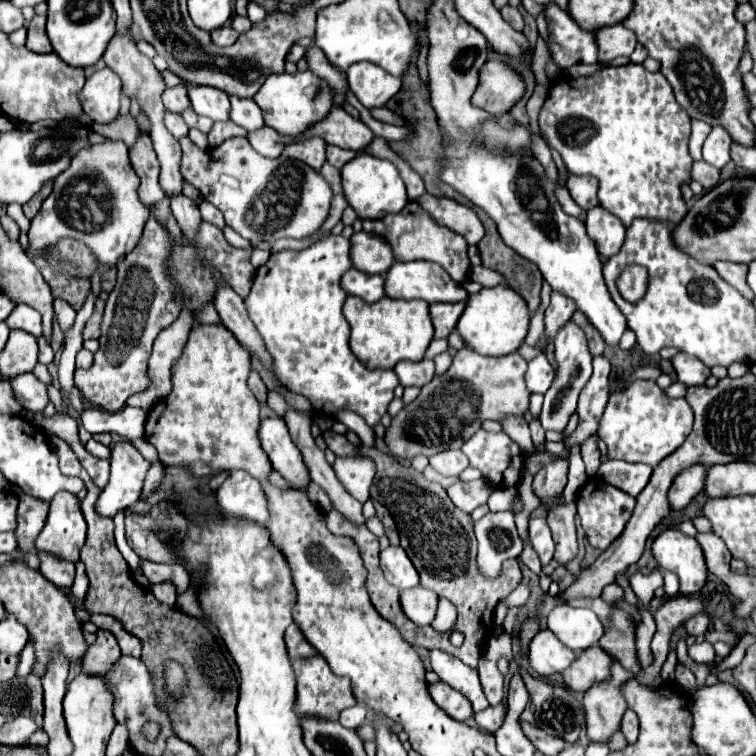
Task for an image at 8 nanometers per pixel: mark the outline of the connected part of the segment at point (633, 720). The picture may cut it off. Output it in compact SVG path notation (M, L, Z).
M633 710L625 712L623 722L621 722L621 732L625 734L629 744L637 742L637 738L639 738L639 718L637 718L637 714Z

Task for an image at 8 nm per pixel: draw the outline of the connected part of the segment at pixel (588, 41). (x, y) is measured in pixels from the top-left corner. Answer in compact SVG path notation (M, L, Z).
M550 2L545 8L545 18L551 34L551 54L559 68L573 64L595 64L597 62L597 40L595 32L583 30L567 11Z

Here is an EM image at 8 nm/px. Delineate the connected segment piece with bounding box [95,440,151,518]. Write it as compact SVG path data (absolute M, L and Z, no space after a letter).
M121 440L111 450L111 476L105 490L99 494L95 510L103 518L113 518L127 504L135 504L141 498L143 482L151 464L131 446Z

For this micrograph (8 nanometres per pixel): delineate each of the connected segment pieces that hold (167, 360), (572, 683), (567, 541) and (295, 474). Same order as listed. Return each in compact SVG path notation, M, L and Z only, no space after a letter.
M179 316L167 330L163 330L153 346L148 361L148 376L151 379L149 388L128 398L126 405L135 408L149 409L153 402L165 398L171 392L171 368L179 360L181 350L189 336L189 316Z
M589 648L577 656L577 660L563 672L563 680L571 690L589 690L593 684L611 678L613 658L601 648Z
M575 502L573 504L563 504L563 506L553 506L547 512L547 522L553 532L555 540L555 556L553 560L559 562L561 566L567 566L577 552L577 538L575 538Z
M265 418L259 426L261 448L269 456L273 468L291 482L293 488L305 488L309 480L309 472L303 464L299 448L293 444L287 424L283 418Z

